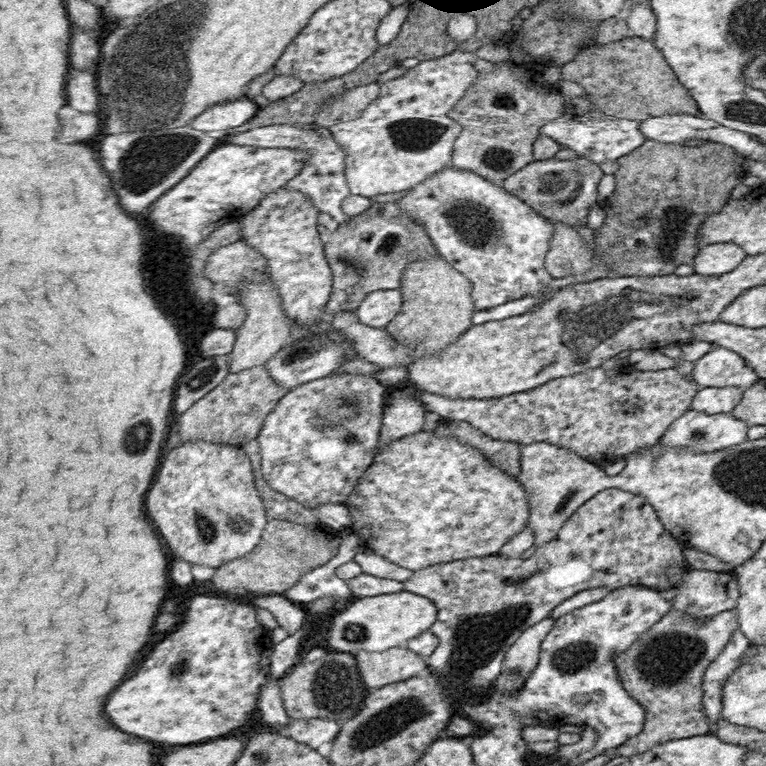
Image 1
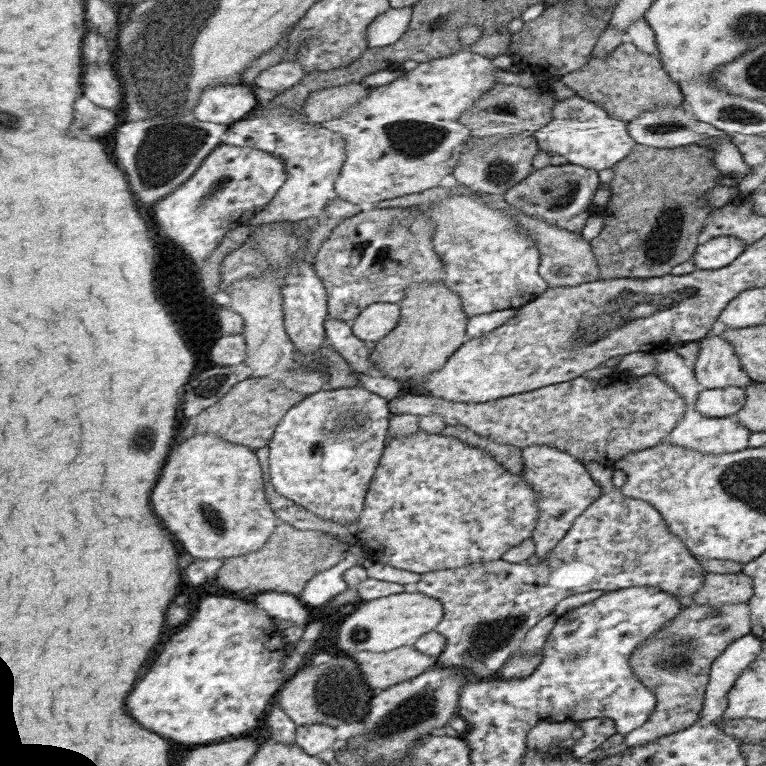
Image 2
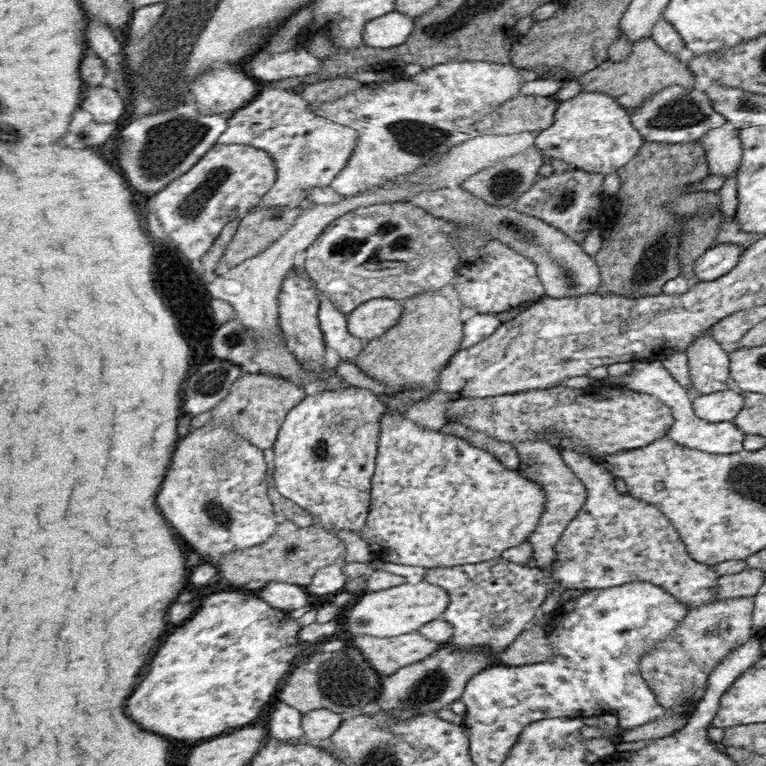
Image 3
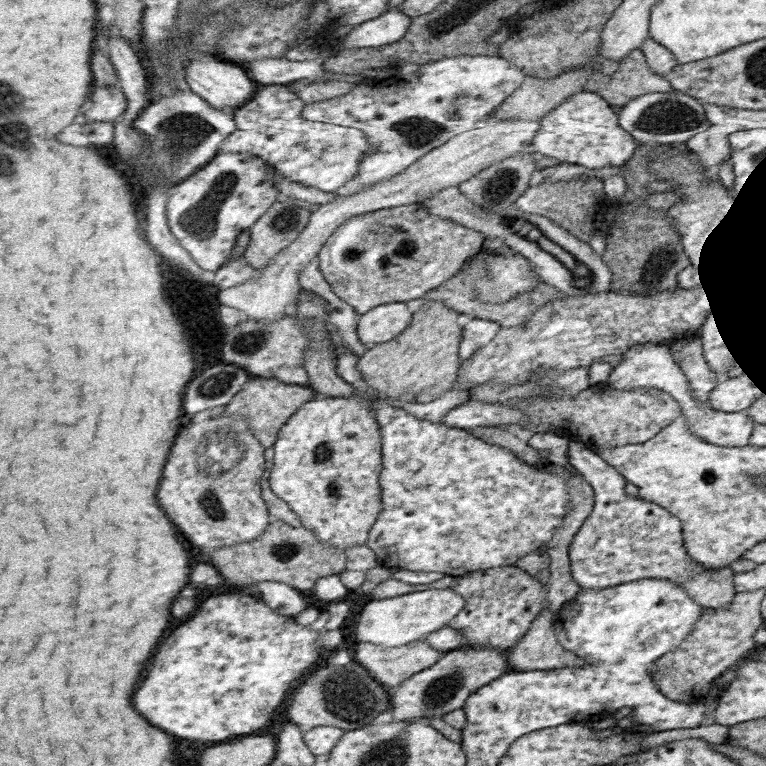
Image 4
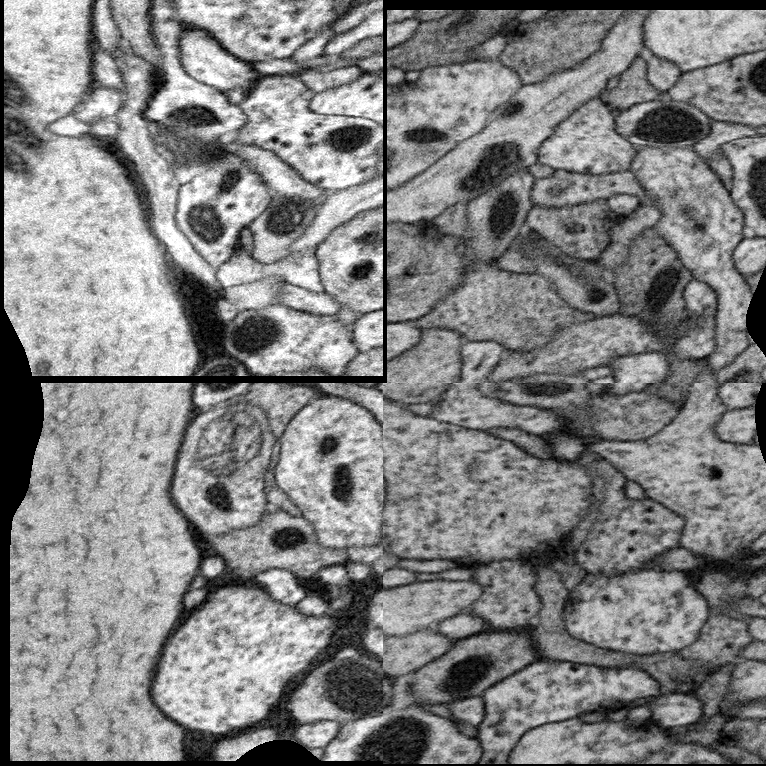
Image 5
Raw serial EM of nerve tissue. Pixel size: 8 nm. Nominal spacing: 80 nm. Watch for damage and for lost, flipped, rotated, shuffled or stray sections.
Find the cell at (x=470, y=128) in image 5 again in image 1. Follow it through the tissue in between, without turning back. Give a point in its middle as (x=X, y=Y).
(x=406, y=134)

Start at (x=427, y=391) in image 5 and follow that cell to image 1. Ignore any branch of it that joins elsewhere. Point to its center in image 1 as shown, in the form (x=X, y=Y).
(x=438, y=304)

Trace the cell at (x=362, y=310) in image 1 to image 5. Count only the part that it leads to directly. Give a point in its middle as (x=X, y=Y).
(x=375, y=329)

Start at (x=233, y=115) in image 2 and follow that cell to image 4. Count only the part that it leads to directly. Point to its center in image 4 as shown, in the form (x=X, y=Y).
(x=225, y=85)

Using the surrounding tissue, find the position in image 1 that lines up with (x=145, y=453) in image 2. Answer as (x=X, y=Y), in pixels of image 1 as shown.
(x=142, y=453)

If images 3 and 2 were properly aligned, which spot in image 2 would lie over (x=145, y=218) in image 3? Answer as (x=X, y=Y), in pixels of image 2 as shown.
(x=150, y=224)

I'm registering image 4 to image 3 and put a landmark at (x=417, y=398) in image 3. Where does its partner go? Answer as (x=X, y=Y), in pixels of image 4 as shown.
(x=423, y=399)

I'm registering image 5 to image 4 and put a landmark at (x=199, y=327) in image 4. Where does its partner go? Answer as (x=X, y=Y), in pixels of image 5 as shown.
(x=201, y=321)

